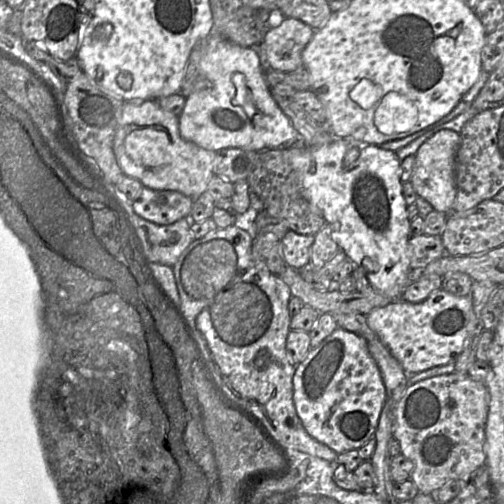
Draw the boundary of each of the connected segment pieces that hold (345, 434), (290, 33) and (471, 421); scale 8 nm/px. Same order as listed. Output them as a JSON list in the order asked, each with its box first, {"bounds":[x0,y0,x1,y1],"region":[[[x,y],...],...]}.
[{"bounds":[293,328,385,453],"region":[[[337,328],[318,346],[311,348],[305,359],[296,365],[293,376],[293,403],[303,427],[315,440],[336,453],[355,450],[373,438],[385,401],[385,386],[380,370],[361,336]]]},{"bounds":[262,17,314,73],"region":[[[285,17],[278,26],[269,29],[262,43],[263,62],[267,69],[289,73],[302,66],[303,51],[314,36],[314,32],[309,25],[290,17]]]},{"bounds":[393,373,488,492],"region":[[[450,373],[434,376],[409,384],[397,404],[393,438],[397,439],[401,454],[413,463],[410,480],[419,492],[435,492],[453,480],[468,479],[470,475],[485,467],[485,428],[488,414],[488,391],[486,385],[473,380],[468,374]]]}]

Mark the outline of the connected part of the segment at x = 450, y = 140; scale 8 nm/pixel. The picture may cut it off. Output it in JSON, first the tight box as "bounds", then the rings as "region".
{"bounds":[410,130,460,214],"region":[[[442,130],[428,138],[415,154],[415,164],[410,178],[418,197],[428,201],[433,210],[449,214],[456,198],[456,153],[460,144],[460,134],[452,130]]]}

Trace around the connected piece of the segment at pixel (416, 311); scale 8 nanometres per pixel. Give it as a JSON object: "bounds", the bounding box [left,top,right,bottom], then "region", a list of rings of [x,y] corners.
{"bounds":[366,289,476,375],"region":[[[442,289],[419,303],[395,300],[372,310],[366,321],[408,375],[455,362],[476,327],[472,296],[455,296]]]}

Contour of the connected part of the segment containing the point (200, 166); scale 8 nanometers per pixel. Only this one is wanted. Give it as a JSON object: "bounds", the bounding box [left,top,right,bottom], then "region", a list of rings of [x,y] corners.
{"bounds":[113,99,215,198],"region":[[[156,99],[125,101],[115,129],[113,150],[123,174],[137,179],[144,187],[173,190],[197,198],[207,190],[211,178],[215,175],[215,152],[184,140],[180,136],[178,122],[178,116],[162,109]]]}

